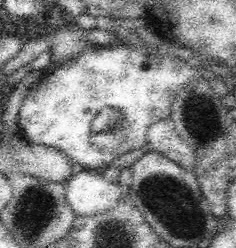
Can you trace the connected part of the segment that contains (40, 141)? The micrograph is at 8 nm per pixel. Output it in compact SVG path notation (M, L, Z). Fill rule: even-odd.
M126 43L112 45L108 49L90 46L86 47L70 63L66 63L56 70L44 72L44 77L38 83L38 87L34 87L20 105L17 115L19 135L34 145L60 151L73 166L82 165L86 169L104 167L123 153L133 149L142 149L146 143L148 127L155 121L168 118L171 114L171 103L175 91L196 77L196 73L192 71L192 67L186 63L186 60L168 59L168 57L146 59L146 61L142 61L142 59L146 59L146 53L142 53L142 49L128 49ZM104 107L113 107L121 113L120 121L113 129L113 132L121 137L121 142L113 148L102 150L92 144L90 131L92 120Z

